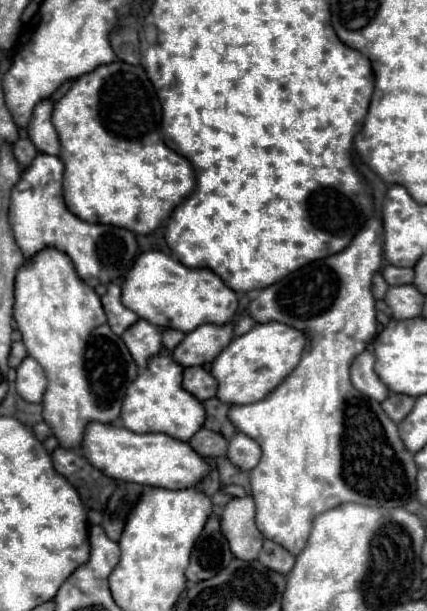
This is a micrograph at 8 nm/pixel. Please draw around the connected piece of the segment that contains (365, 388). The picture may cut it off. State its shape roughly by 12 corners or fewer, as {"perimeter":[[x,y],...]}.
{"perimeter":[[371,350],[357,354],[351,382],[365,396],[383,402],[387,386],[375,376]]}

